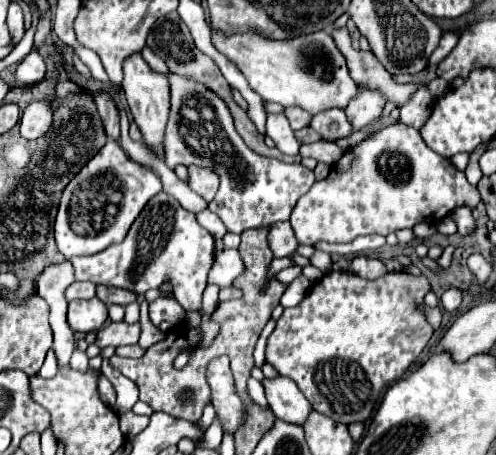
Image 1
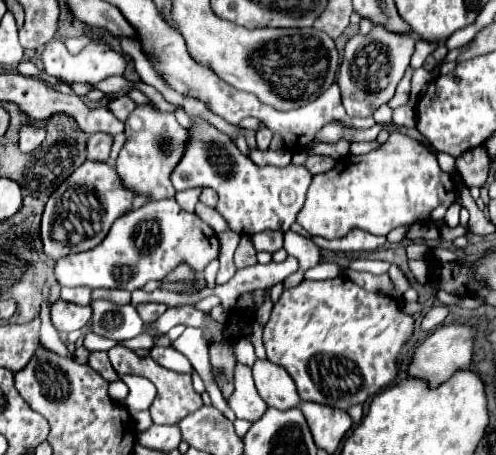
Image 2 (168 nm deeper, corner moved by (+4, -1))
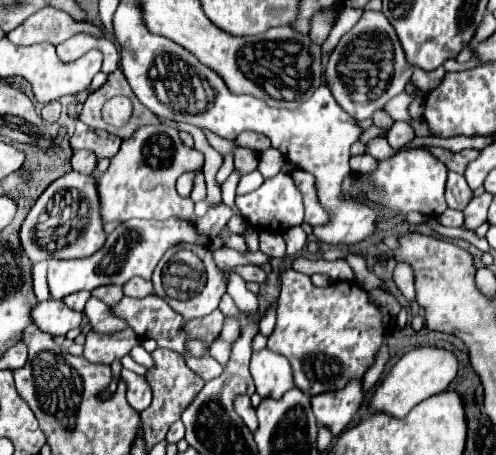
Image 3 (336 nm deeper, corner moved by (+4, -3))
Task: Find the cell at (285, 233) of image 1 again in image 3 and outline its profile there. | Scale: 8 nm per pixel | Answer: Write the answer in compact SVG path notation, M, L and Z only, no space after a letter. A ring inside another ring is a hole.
M260 232L260 250L272 258L282 258L286 250L284 238L276 232Z

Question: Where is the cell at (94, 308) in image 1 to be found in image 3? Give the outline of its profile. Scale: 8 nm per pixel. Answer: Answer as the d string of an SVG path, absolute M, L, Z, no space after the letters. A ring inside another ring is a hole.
M62 300L40 302L32 310L32 318L42 332L48 332L52 336L66 336L68 330L82 324L82 312L68 308Z

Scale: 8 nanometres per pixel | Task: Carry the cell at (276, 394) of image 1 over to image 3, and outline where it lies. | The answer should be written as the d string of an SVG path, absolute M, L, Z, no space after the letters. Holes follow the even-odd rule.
M268 348L252 354L250 372L256 382L256 392L262 398L280 398L284 392L294 388L290 362Z

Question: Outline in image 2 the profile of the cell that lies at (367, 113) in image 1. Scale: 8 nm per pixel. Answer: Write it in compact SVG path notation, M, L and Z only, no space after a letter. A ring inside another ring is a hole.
M374 24L366 36L358 32L348 40L336 78L342 92L342 104L348 114L372 116L374 110L378 110L394 96L394 90L414 54L414 42L416 38L412 38L412 34L392 32L382 24Z

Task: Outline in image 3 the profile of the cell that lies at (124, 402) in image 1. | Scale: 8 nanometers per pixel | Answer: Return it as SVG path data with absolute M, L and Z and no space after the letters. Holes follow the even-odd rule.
M126 328L124 332L114 336L88 332L84 344L84 358L92 364L110 366L114 360L126 356L126 352L130 352L130 348L136 344L140 344L140 338L132 328Z

